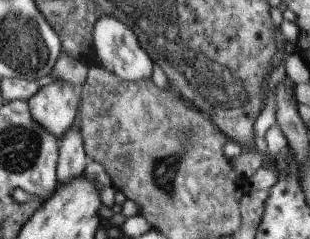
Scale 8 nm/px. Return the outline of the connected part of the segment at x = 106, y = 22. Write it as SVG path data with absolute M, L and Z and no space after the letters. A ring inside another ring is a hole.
M101 16L92 30L93 48L97 54L97 61L109 72L117 74L127 82L139 82L145 78L152 78L154 62L143 50L139 38L133 34L129 26L119 22L115 16Z

